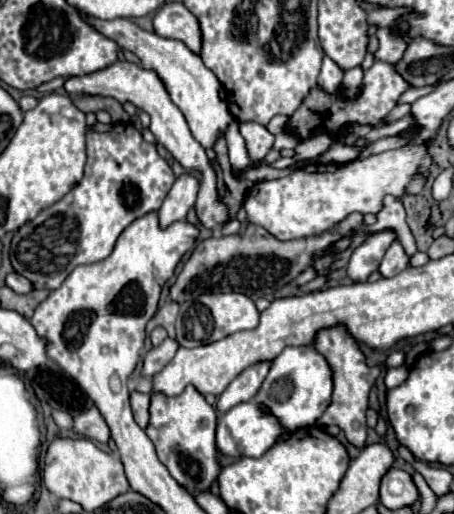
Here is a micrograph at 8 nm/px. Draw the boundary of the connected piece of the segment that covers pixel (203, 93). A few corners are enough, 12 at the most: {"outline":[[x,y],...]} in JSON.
{"outline":[[92,19],[156,71],[194,139],[210,149],[234,121],[220,81],[182,41],[130,19]]}

